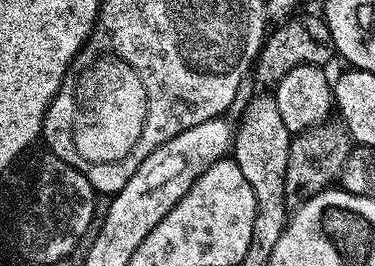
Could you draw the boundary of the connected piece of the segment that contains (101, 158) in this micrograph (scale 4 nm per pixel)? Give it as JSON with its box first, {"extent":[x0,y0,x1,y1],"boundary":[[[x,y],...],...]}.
{"extent":[58,25,148,176],"boundary":[[[94,25],[84,46],[72,59],[58,92],[62,99],[68,99],[68,139],[72,139],[72,155],[76,155],[76,159],[67,159],[66,163],[84,176],[92,167],[120,167],[124,159],[132,159],[130,153],[139,148],[143,125],[148,123],[148,95],[144,95],[140,67],[136,67],[136,59],[128,59],[128,55],[120,55],[118,49],[110,47],[116,47],[112,31]]]}

